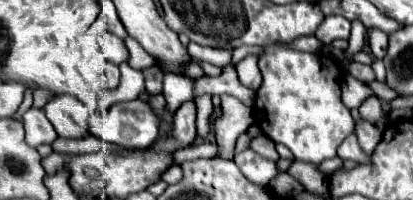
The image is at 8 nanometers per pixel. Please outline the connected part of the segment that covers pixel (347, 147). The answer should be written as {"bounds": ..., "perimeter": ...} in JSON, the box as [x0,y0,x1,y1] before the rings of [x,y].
{"bounds":[338,135,370,165],"perimeter":[[[350,135],[350,137],[344,139],[344,143],[338,147],[338,157],[340,157],[342,161],[352,159],[352,161],[356,161],[358,165],[366,165],[366,163],[370,163],[370,155],[366,155],[366,153],[358,147],[358,143],[356,143],[356,135]]]}

